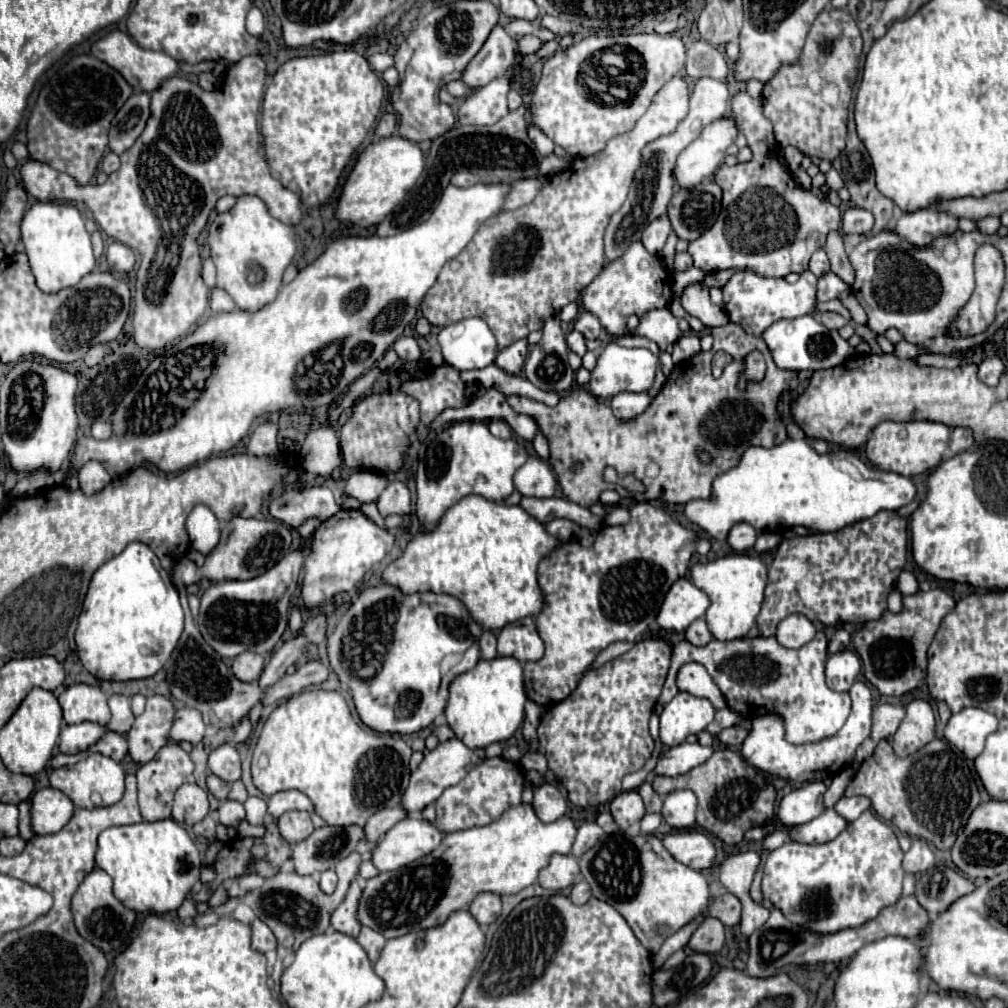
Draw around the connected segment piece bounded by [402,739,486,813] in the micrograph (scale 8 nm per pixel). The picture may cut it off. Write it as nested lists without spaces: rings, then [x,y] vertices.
[[[450,739],[446,743],[440,743],[434,751],[426,753],[418,769],[410,775],[410,785],[402,795],[402,809],[406,813],[420,813],[426,805],[434,803],[446,787],[456,785],[476,763],[482,763],[486,759],[484,749],[468,749],[458,739]]]

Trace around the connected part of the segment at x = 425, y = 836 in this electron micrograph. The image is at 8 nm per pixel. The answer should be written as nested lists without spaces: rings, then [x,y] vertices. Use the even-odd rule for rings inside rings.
[[[406,817],[372,851],[372,863],[378,871],[394,871],[432,853],[446,837],[434,823],[422,817]]]

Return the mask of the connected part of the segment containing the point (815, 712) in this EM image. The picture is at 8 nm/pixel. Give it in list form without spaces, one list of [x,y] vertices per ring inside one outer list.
[[[818,631],[816,637],[800,649],[780,647],[776,637],[768,637],[768,639],[754,637],[754,639],[734,639],[734,641],[716,641],[714,639],[706,647],[696,647],[696,645],[684,641],[684,643],[678,643],[672,651],[672,665],[670,665],[670,671],[668,671],[668,677],[666,677],[666,683],[664,683],[664,689],[662,689],[662,695],[658,701],[662,705],[666,705],[678,693],[678,687],[676,687],[678,667],[686,661],[696,661],[696,663],[702,663],[708,669],[708,673],[714,677],[714,681],[720,687],[722,695],[726,697],[726,705],[730,709],[734,709],[736,713],[740,713],[746,719],[756,719],[756,717],[762,717],[768,713],[780,715],[784,719],[784,731],[786,731],[788,743],[792,743],[792,745],[818,743],[818,741],[832,737],[844,725],[844,721],[848,719],[848,713],[850,713],[850,695],[832,691],[824,683],[824,665],[828,659],[826,645],[828,645],[828,639],[822,631]]]

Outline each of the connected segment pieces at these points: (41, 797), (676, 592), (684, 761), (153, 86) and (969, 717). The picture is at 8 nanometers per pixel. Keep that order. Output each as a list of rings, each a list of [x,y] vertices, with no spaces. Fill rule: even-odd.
[[[38,789],[30,799],[30,819],[34,835],[58,833],[72,817],[74,803],[58,789]]]
[[[678,579],[658,613],[658,625],[664,629],[674,631],[686,631],[692,621],[706,615],[706,609],[710,607],[710,599],[704,591],[700,591],[690,579]]]
[[[680,743],[658,755],[654,773],[660,777],[678,777],[688,773],[692,767],[704,763],[712,755],[712,747],[702,747],[698,743]]]
[[[112,31],[106,37],[102,37],[100,41],[96,41],[92,45],[92,55],[104,63],[108,63],[112,69],[116,69],[134,91],[144,91],[144,93],[154,93],[162,83],[166,83],[168,79],[176,77],[180,71],[180,65],[176,59],[172,59],[168,53],[162,51],[148,51],[148,49],[140,49],[126,33],[122,31]]]
[[[966,707],[960,713],[954,713],[944,729],[944,737],[952,743],[958,751],[962,751],[968,759],[976,759],[982,749],[984,741],[990,733],[998,729],[998,717],[982,711],[978,707]]]

